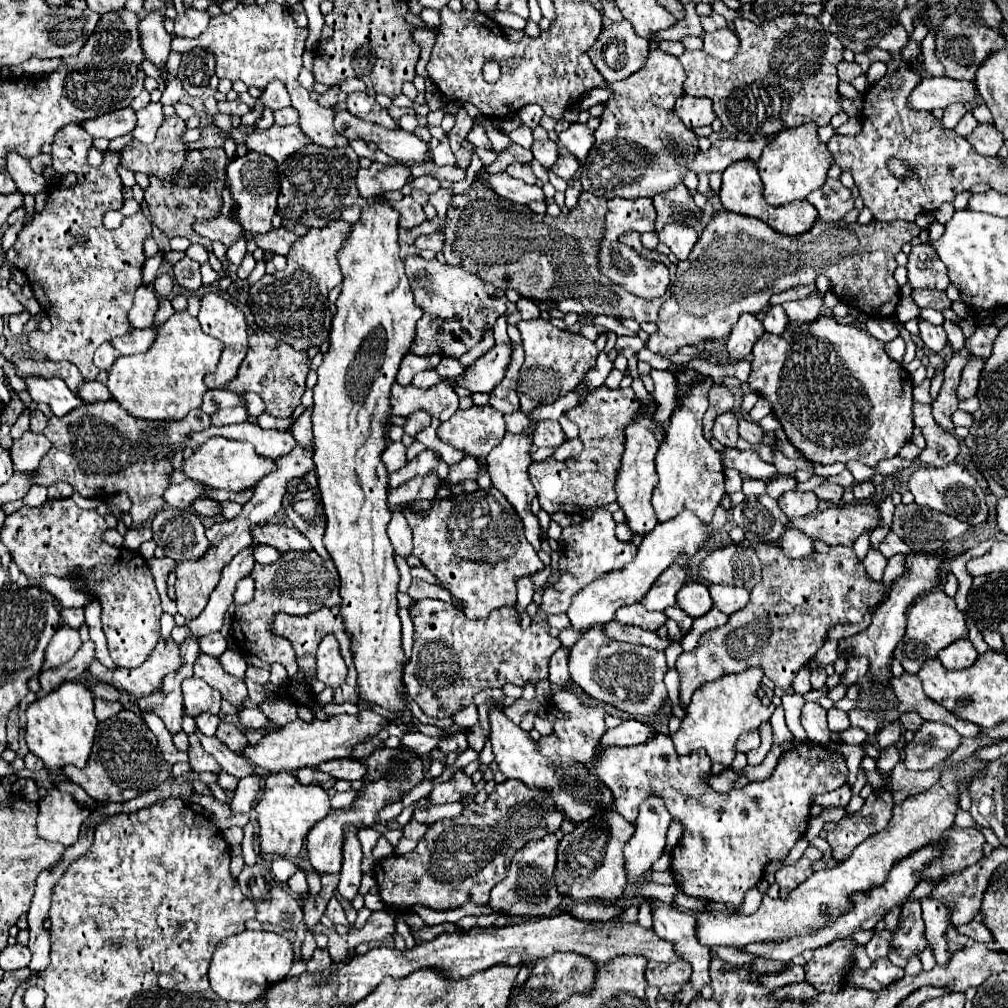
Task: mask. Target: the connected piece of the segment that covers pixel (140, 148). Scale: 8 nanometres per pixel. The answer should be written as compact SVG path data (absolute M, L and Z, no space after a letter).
M179 116L165 118L151 144L131 142L121 150L121 164L133 172L155 174L161 180L171 180L185 162L187 144L181 142L185 120Z

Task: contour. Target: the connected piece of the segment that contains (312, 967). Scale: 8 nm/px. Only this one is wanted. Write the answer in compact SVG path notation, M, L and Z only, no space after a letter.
M317 948L315 952L313 952L313 956L309 958L309 962L307 962L307 972L311 974L311 972L315 972L315 970L325 970L325 968L329 968L331 966L331 956L329 956L329 952L325 950L325 948Z

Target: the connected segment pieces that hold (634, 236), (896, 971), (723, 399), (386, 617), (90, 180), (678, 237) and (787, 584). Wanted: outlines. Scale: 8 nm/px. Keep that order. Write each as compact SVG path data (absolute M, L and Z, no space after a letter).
M637 232L623 234L623 244L627 244L629 248L635 248L637 254L643 254L643 258L649 258L649 256L651 256L651 250L647 250L647 248L641 246L641 242L639 242L639 234L637 234Z
M879 958L867 972L861 972L857 966L849 974L849 984L867 986L869 990L883 990L885 986L893 984L897 978L903 978L905 970L897 968L889 962L889 958Z
M711 386L709 390L709 408L705 412L705 418L703 418L703 434L707 440L711 440L711 428L713 428L713 422L719 414L731 410L735 404L735 400L731 400L731 392L725 388L725 386Z
M373 198L373 200L367 200L367 206L361 210L361 220L353 224L353 230L351 230L351 236L347 238L343 250L339 252L339 266L341 266L341 272L343 272L343 290L337 298L337 312L333 316L333 326L331 326L331 332L329 332L329 348L327 352L323 354L323 362L321 366L317 368L317 384L313 388L313 444L315 444L315 454L313 454L313 462L315 462L315 474L317 474L317 480L319 480L319 492L321 492L321 502L323 502L323 508L325 508L325 536L323 536L323 544L325 544L325 550L329 552L331 560L335 562L337 566L337 572L339 572L339 580L341 580L341 586L339 586L339 596L341 596L341 616L343 616L343 622L345 622L345 632L349 634L349 640L351 640L351 656L353 656L353 662L355 662L355 668L357 668L357 700L359 702L367 702L367 704L377 704L381 708L387 708L391 712L397 712L397 718L409 728L413 730L415 728L415 722L413 722L413 714L407 706L407 702L403 700L403 692L405 692L405 686L403 686L403 666L405 666L405 652L403 652L403 646L401 646L401 620L399 620L399 604L397 604L397 588L399 588L399 570L397 570L397 564L395 564L395 552L393 552L393 546L389 542L389 536L387 536L387 524L391 520L391 510L389 510L389 504L387 504L387 494L389 494L389 488L387 488L387 482L389 482L389 472L385 468L385 464L381 462L381 454L383 450L387 448L387 426L389 426L389 410L391 410L391 404L389 404L389 396L391 396L391 386L397 378L397 370L399 370L399 364L401 364L401 358L409 352L409 346L415 338L415 322L421 318L421 308L415 306L415 300L413 300L413 294L409 290L409 282L407 282L407 276L405 276L405 270L403 270L403 262L399 258L399 242L397 242L397 226L399 226L399 214L397 210L391 208L389 202L385 202L383 198Z
M79 124L63 126L55 134L55 140L51 144L52 166L61 176L68 172L76 173L79 182L68 188L62 187L60 182L47 186L49 198L45 210L37 214L35 220L19 232L17 242L7 250L7 262L13 262L27 276L37 302L41 304L43 312L49 316L53 324L53 328L47 334L43 334L41 330L29 334L31 348L43 352L49 360L69 360L79 368L85 382L93 382L99 374L99 368L93 364L93 352L103 342L133 330L127 322L127 312L133 306L135 290L143 282L143 240L151 234L151 220L143 212L127 216L115 230L107 230L103 226L103 216L107 210L123 208L123 182L117 174L119 152L103 152L105 162L99 168L91 168L87 166L87 152L91 148L91 140L93 138Z
M669 224L661 232L657 232L657 238L661 244L669 246L677 260L685 260L697 242L697 232L683 224Z
M757 544L755 552L763 564L763 580L751 590L749 604L731 614L727 624L705 632L699 644L691 652L683 652L677 660L677 672L681 676L679 700L683 706L689 704L691 694L705 682L713 682L723 674L735 674L751 666L761 666L765 670L765 676L771 678L775 686L789 688L799 668L807 666L813 660L815 652L823 646L829 628L833 628L835 624L859 624L867 610L875 608L885 596L883 582L873 582L867 576L853 548L831 546L827 554L811 552L809 556L799 560L785 558L783 550L773 544Z

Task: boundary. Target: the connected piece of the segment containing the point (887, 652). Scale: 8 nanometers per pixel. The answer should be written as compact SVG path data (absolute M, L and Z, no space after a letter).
M911 554L905 560L905 574L897 580L893 580L889 596L873 610L871 616L871 624L867 630L853 634L849 638L839 640L839 654L851 654L851 656L867 656L869 658L869 674L871 674L871 684L873 686L883 686L883 688L891 688L889 686L889 678L891 678L891 656L895 646L901 642L903 634L905 634L905 614L907 608L915 602L915 598L923 592L929 592L933 588L937 588L941 584L941 564L945 562L943 554Z

